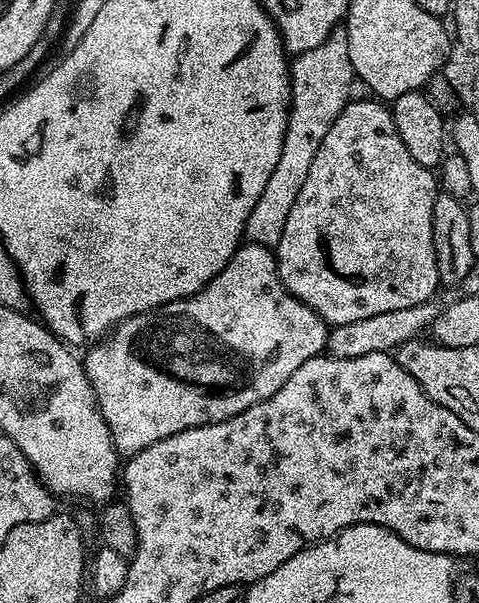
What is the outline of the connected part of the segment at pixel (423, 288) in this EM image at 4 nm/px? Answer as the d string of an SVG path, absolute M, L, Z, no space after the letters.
M355 98L347 103L340 117L332 121L332 129L328 129L320 150L317 151L316 157L312 157L308 177L304 180L304 185L300 185L300 193L292 204L292 213L288 213L288 221L284 221L284 233L280 233L280 241L276 248L278 276L284 289L288 289L292 297L304 301L304 305L313 309L325 323L335 327L348 325L348 321L361 321L363 317L376 317L376 313L389 313L391 309L408 309L412 305L431 302L435 298L434 290L439 290L440 287L432 225L432 205L440 194L439 180L431 168L420 165L420 161L412 161L412 153L404 149L400 133L396 133L393 110L377 98L365 98Z

